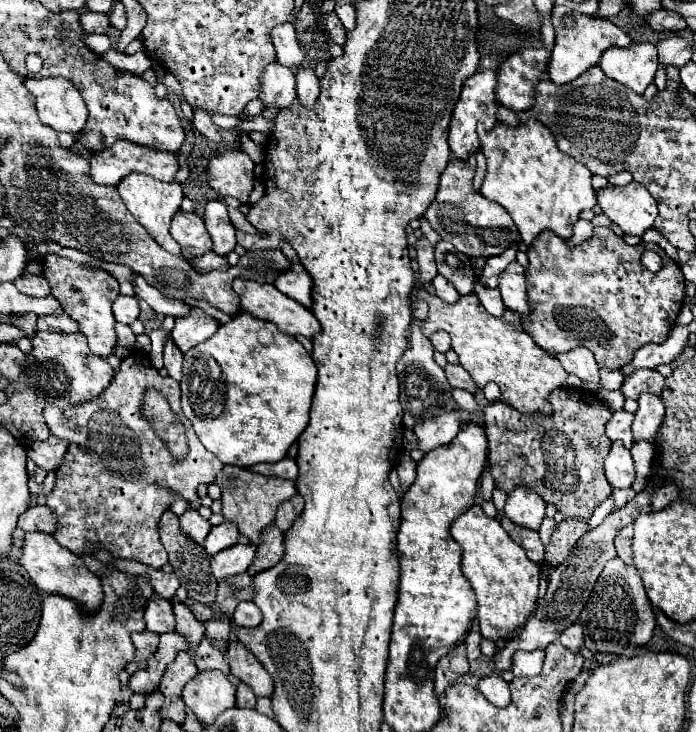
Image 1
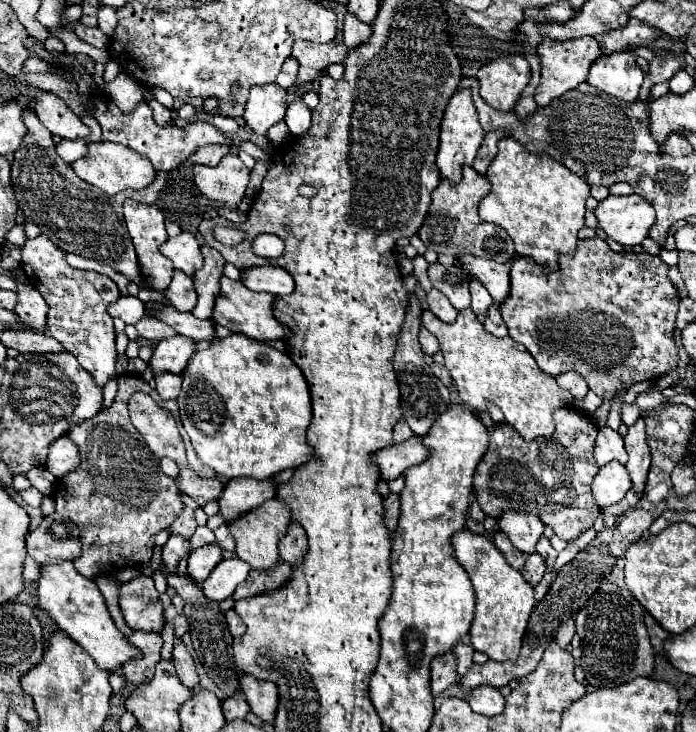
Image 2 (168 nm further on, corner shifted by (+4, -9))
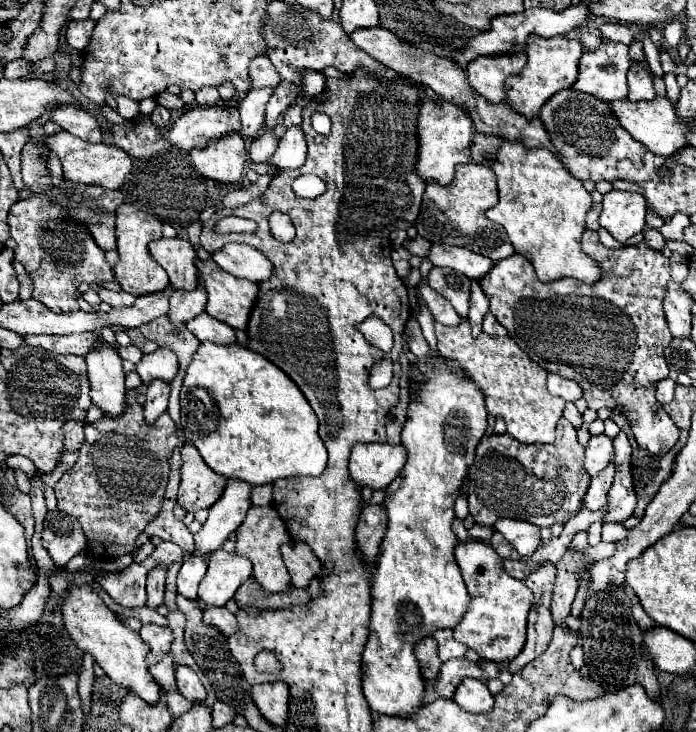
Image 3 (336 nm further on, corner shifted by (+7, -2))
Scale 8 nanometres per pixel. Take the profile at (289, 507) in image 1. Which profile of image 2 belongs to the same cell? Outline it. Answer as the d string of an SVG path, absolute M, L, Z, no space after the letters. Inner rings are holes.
M292 523L288 533L280 539L278 551L280 551L280 559L284 559L292 567L298 567L300 561L304 559L304 553L308 551L308 539L304 535L304 529Z

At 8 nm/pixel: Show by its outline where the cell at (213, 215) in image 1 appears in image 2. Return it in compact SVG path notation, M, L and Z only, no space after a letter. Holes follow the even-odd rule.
M202 247L202 257L204 257L204 267L194 275L194 289L198 293L198 303L192 309L192 315L198 319L210 319L220 289L224 259L210 247Z

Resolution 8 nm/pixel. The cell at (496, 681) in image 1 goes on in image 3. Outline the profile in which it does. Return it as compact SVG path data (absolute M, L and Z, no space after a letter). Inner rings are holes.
M465 678L457 686L453 700L469 712L489 712L493 708L493 694L487 684L477 678Z

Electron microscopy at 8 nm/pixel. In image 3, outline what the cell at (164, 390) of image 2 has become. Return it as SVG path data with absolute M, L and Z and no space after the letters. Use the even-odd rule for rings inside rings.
M153 380L147 386L147 400L145 400L145 422L153 424L155 418L159 414L163 414L167 410L167 402L169 402L169 384L165 384L165 380Z

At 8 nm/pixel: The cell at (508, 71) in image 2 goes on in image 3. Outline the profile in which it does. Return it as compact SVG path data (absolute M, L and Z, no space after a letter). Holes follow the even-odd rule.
M523 50L499 56L479 56L467 66L469 84L491 104L505 102L507 78L519 76L525 64L527 64L527 54Z

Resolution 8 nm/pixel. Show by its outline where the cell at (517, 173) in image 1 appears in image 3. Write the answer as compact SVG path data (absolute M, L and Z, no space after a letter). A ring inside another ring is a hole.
M509 140L497 150L491 168L497 176L499 202L485 216L507 230L515 252L533 264L537 278L553 282L569 276L593 284L599 278L599 266L579 246L585 214L591 208L591 194L583 188L583 182L573 178L553 152L545 152L545 148L521 148L521 144L509 144Z

